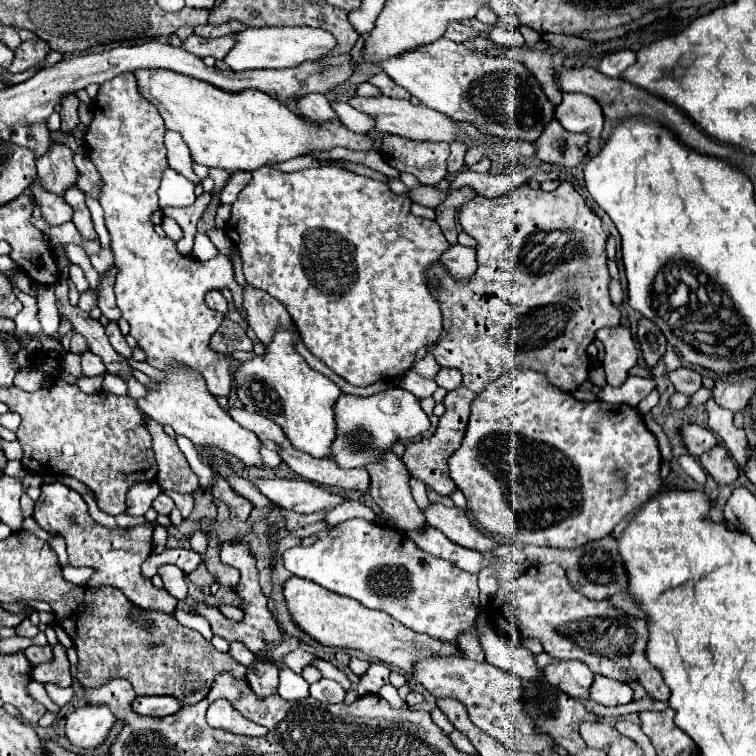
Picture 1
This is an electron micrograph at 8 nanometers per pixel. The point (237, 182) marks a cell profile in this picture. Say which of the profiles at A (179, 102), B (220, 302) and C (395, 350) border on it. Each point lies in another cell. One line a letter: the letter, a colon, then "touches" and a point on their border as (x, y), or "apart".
A: touches (240, 170)
B: apart
C: touches (243, 188)

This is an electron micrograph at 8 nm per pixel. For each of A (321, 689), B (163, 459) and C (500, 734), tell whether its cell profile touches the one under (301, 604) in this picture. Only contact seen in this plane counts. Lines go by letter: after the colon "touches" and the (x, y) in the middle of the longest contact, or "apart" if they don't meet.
A: apart
B: apart
C: touches (432, 657)

